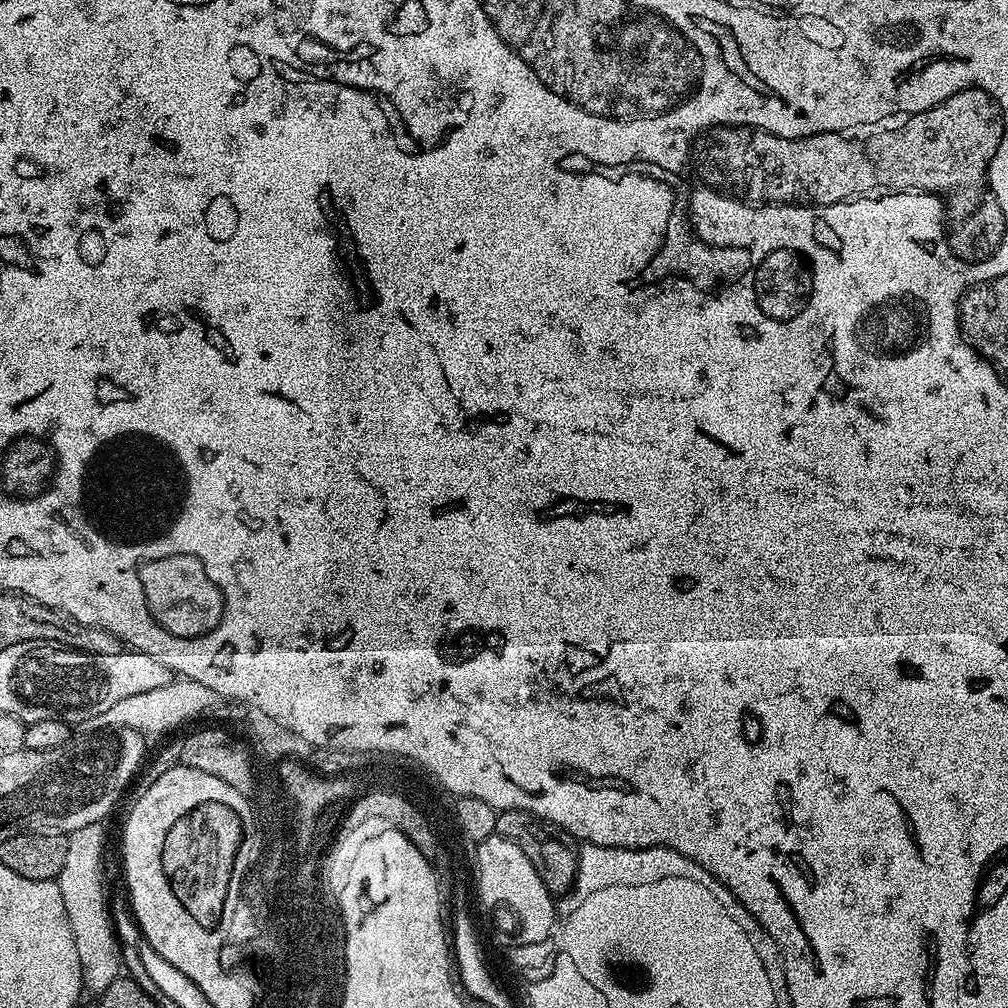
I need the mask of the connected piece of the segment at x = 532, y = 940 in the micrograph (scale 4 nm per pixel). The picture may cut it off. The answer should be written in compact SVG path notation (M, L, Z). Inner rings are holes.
M497 835L486 838L474 850L480 854L477 869L481 875L481 891L484 897L487 901L505 901L511 907L524 943L537 946L543 942L557 921L557 905L554 903L553 893L548 891L542 878L538 878L538 870L534 870L530 858L526 858L526 854L522 854L522 850L514 846L514 842Z

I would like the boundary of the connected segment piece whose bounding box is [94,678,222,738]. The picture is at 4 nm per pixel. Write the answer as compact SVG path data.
M174 678L171 683L159 690L149 690L146 694L133 694L106 710L106 714L98 714L94 724L100 730L115 730L129 728L143 732L145 737L158 738L162 728L169 728L188 716L195 716L198 721L211 710L216 703L221 703L222 697L210 686L202 686L202 682Z

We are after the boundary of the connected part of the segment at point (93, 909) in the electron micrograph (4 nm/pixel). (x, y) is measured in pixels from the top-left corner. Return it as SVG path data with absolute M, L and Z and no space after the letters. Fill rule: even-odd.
M103 823L87 824L67 833L66 862L58 877L62 906L66 906L74 946L78 946L78 962L82 962L84 987L93 994L104 992L110 982L121 979L124 968L122 944L110 911L110 893L104 889L104 843L108 840L104 827Z

